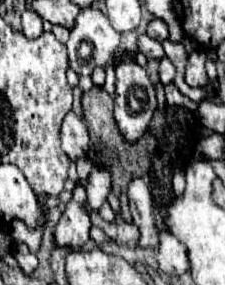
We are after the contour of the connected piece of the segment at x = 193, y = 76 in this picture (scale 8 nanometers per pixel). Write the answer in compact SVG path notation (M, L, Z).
M207 48L195 50L189 60L187 60L187 68L185 68L185 82L191 88L203 88L207 84L207 72L205 72L205 60L207 60Z

